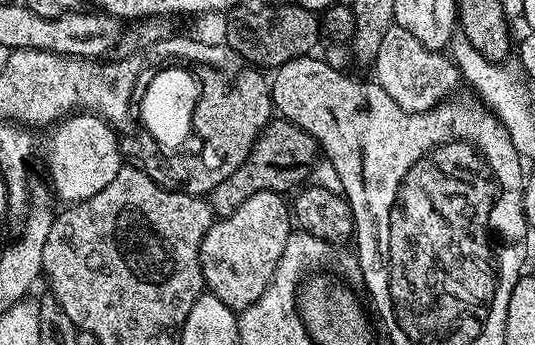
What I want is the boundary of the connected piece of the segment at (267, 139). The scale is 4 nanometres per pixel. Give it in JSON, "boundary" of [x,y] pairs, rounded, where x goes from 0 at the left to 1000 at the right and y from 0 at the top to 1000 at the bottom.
{"boundary":[[[512,345],[492,368],[492,380],[477,403],[465,458],[439,499],[424,507],[424,519],[389,551],[391,597],[407,632],[415,632],[454,600],[454,588],[462,588],[462,577],[469,577],[469,565],[484,554],[538,562],[538,548],[553,551],[579,510],[594,455],[593,406],[574,391],[566,368],[531,345]]]}

